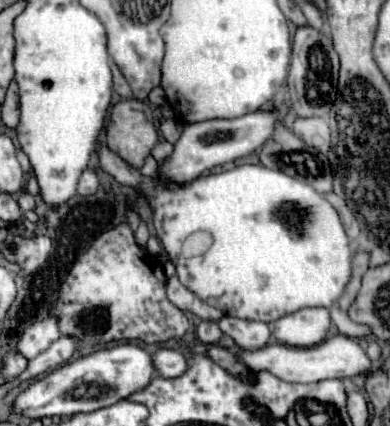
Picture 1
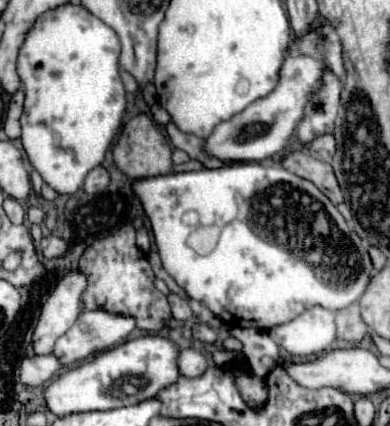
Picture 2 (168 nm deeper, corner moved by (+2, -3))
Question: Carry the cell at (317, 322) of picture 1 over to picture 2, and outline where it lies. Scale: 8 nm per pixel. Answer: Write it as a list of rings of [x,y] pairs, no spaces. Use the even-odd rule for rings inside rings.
[[[314,306],[298,318],[268,330],[270,338],[292,356],[322,354],[336,340],[334,312]]]

